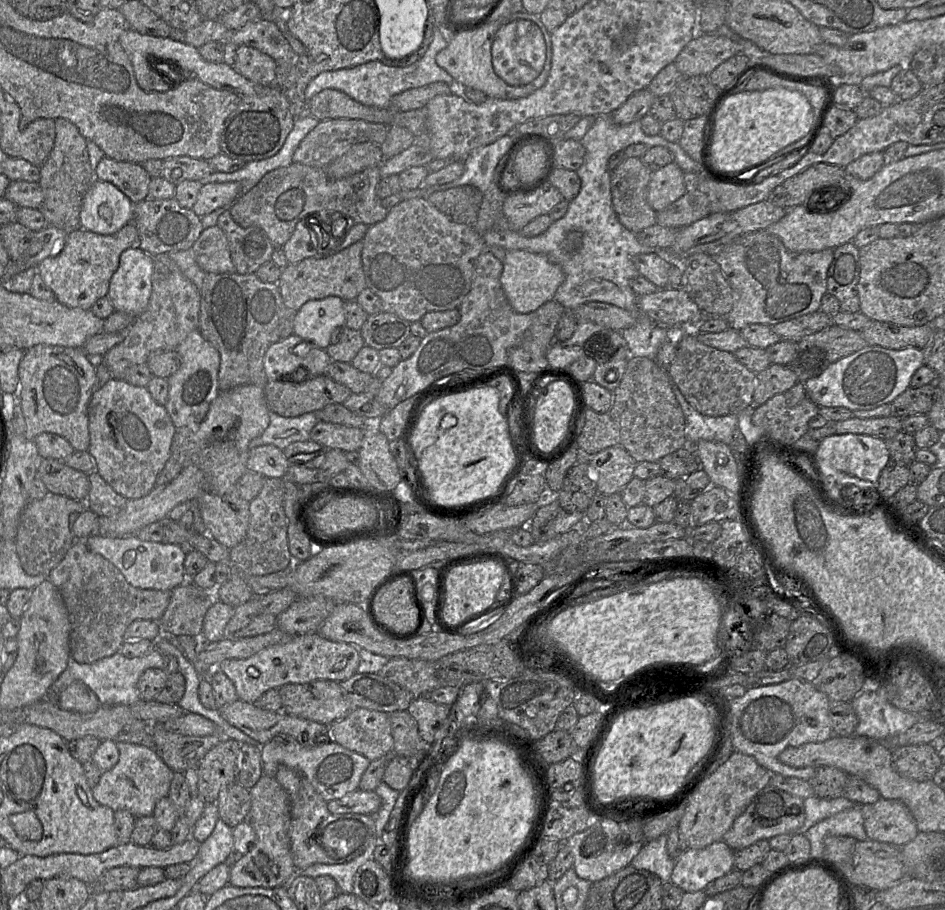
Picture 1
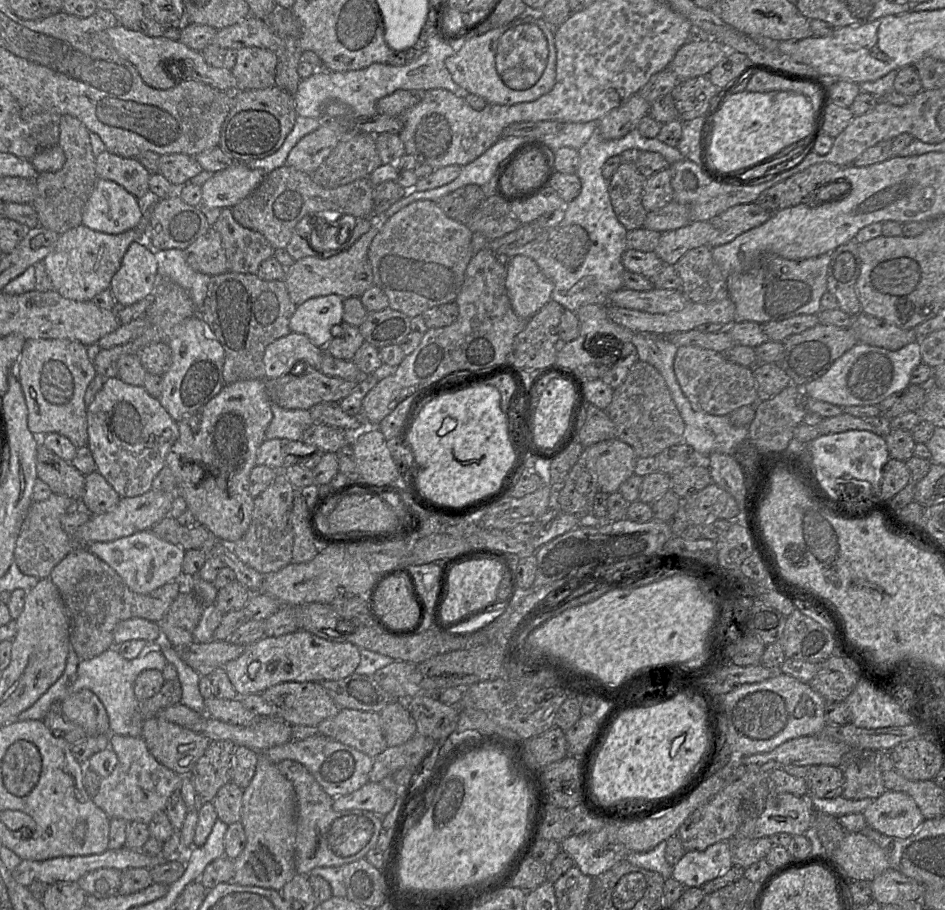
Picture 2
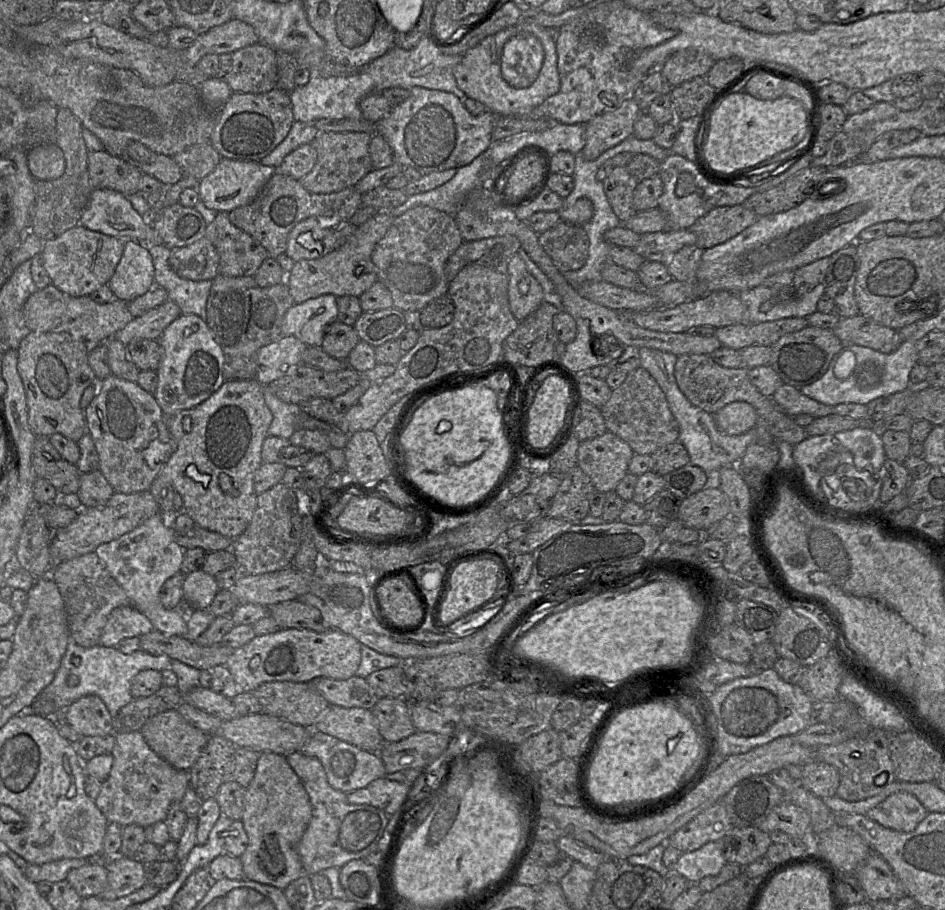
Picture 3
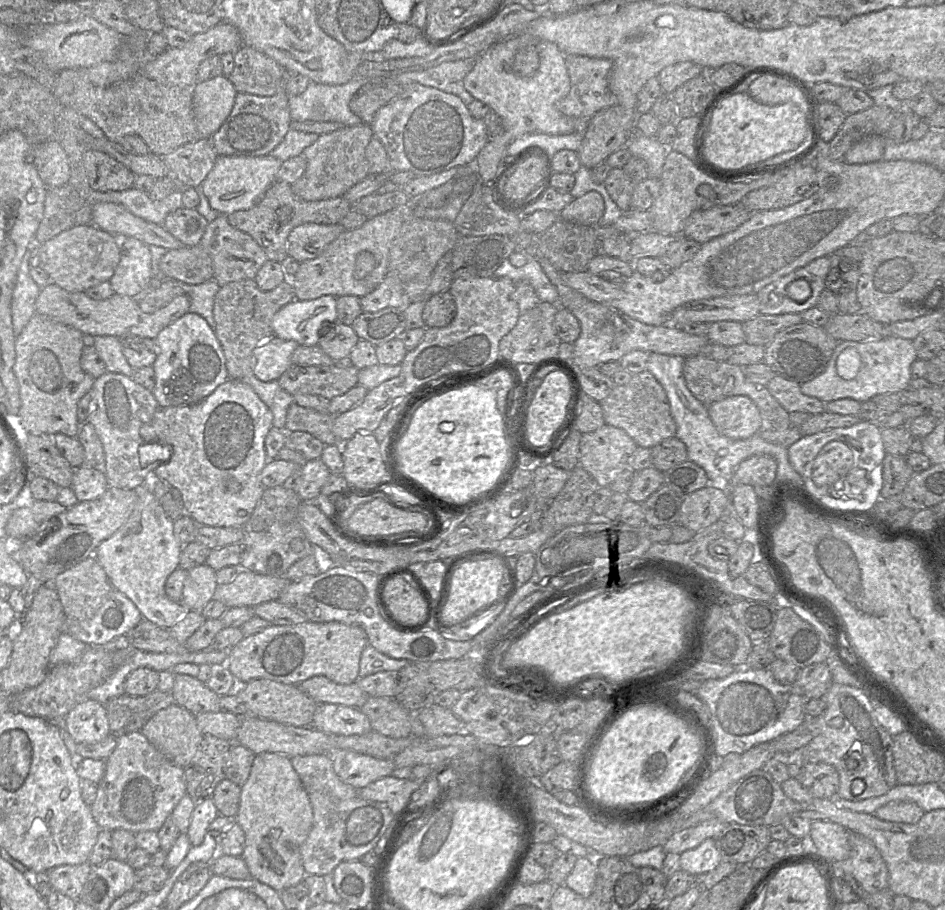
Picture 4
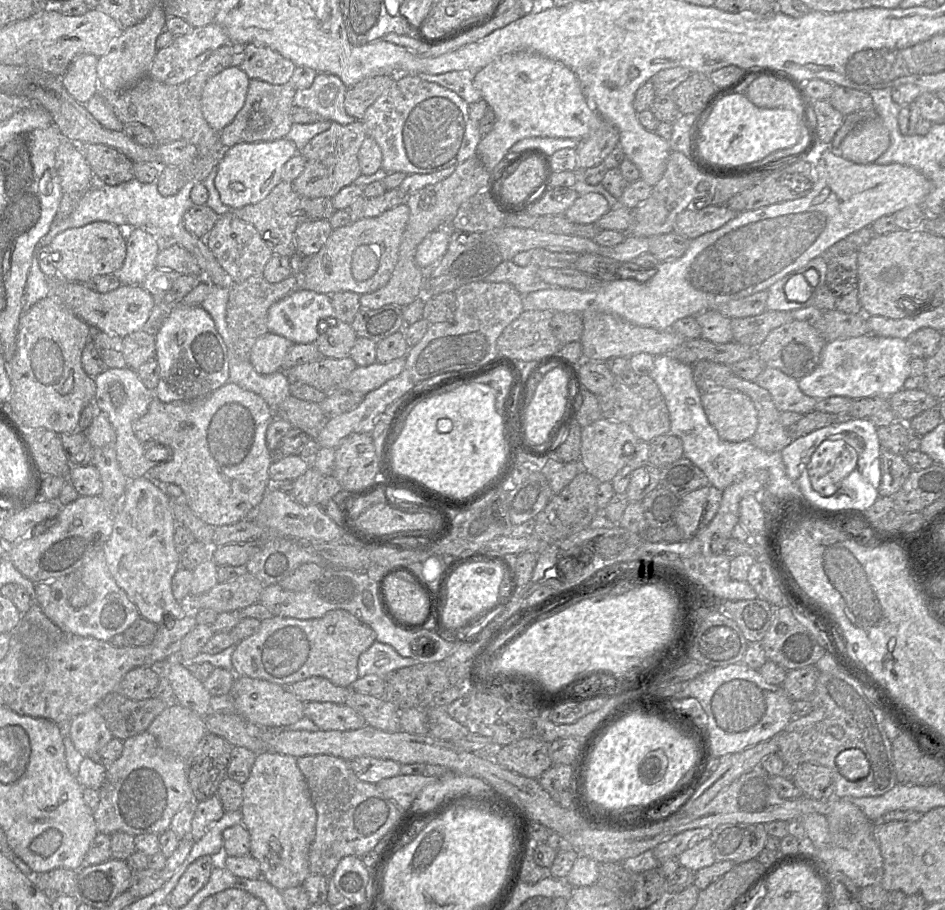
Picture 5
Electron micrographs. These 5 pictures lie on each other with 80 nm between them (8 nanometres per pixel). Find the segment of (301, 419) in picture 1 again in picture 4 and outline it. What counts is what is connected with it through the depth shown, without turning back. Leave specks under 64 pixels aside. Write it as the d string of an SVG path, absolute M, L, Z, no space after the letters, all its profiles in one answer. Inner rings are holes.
M248 375L241 381L249 385L270 408L274 417L273 427L285 430L288 408L295 403L293 395L282 389L278 380L263 382L254 375Z

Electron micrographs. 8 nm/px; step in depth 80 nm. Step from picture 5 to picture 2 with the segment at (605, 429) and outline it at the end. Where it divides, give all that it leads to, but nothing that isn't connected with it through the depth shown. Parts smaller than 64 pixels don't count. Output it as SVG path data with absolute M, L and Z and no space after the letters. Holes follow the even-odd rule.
M612 438L585 446L579 462L593 475L599 490L611 494L634 474L637 458L630 445Z

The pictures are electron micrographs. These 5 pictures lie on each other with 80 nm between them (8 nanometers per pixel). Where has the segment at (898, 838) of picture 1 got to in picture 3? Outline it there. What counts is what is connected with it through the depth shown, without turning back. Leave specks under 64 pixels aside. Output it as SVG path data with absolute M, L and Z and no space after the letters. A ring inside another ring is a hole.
M896 792L868 810L868 818L880 825L902 832L911 832L926 817L928 811L908 792Z

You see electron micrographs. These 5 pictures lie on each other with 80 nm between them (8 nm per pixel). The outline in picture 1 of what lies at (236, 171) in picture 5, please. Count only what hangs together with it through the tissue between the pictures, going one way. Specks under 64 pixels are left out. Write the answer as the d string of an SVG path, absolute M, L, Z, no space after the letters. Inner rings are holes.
M238 182L203 185L192 210L198 216L203 217L218 208L233 204L241 194L242 187Z

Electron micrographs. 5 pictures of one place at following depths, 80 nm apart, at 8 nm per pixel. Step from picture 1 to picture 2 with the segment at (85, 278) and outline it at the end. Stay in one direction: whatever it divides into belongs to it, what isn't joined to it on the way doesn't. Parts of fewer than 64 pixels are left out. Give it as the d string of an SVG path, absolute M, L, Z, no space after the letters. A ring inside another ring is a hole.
M147 183L147 195L146 198L140 200L141 202L141 220L139 224L126 232L117 235L110 235L93 231L83 225L79 225L67 232L62 233L53 250L44 258L43 264L46 273L51 281L53 290L58 292L62 297L74 301L84 302L91 301L97 294L104 290L110 289L110 283L113 276L118 271L123 256L127 249L133 242L145 242L147 243L147 227L151 220L151 204L156 200L148 195L148 183Z

